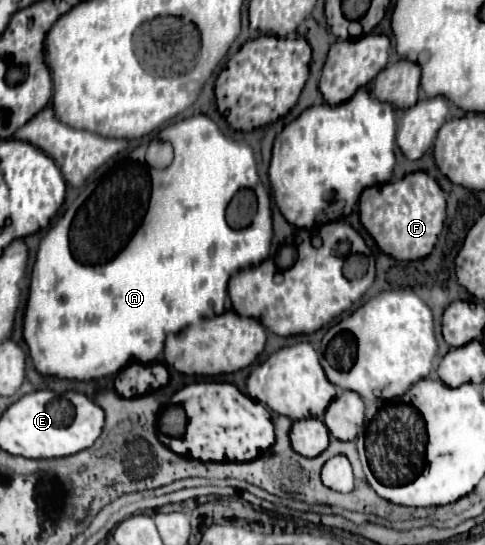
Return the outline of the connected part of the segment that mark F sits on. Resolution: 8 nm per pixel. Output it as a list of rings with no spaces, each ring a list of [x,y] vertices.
[[[415,171],[399,181],[367,187],[359,199],[359,217],[363,227],[375,239],[383,253],[399,261],[427,257],[445,223],[445,193],[425,171]]]

